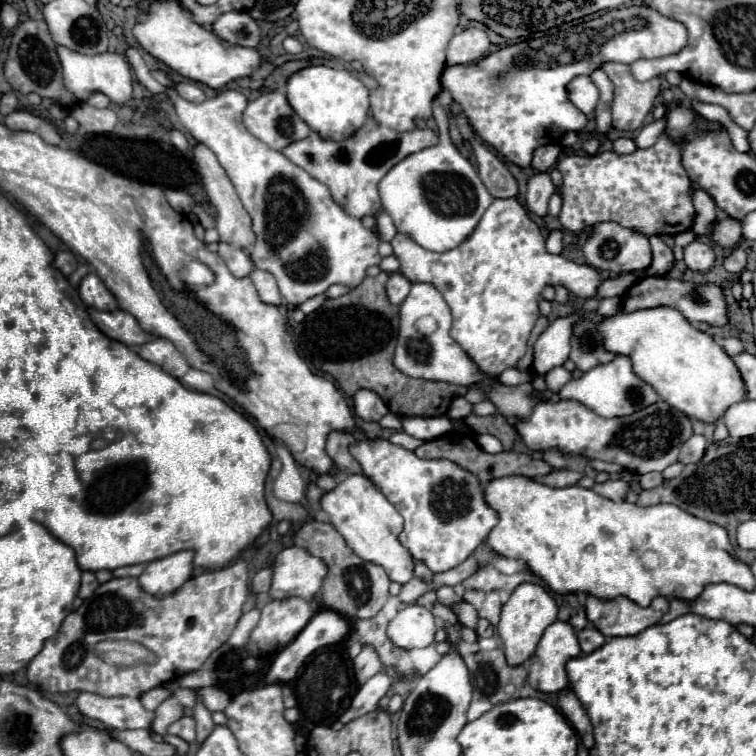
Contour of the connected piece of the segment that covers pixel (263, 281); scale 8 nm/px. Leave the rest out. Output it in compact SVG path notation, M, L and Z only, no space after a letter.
M254 269L250 275L248 275L256 289L258 289L258 295L264 303L270 303L270 305L282 305L282 295L278 291L278 285L274 281L274 277L268 273L268 271L260 271L260 269Z

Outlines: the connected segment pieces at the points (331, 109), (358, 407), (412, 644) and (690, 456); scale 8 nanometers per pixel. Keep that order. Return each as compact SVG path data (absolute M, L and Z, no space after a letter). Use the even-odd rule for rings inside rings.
M310 65L288 79L286 97L290 107L316 131L322 139L342 141L354 135L368 115L368 89L346 69L332 69L326 65Z
M360 389L354 395L354 411L364 421L380 421L388 413L388 407L374 391Z
M406 605L388 623L388 637L396 647L416 649L434 643L436 623L432 613L422 605Z
M692 435L680 449L678 461L688 465L688 463L698 463L704 457L706 451L706 439L702 435Z

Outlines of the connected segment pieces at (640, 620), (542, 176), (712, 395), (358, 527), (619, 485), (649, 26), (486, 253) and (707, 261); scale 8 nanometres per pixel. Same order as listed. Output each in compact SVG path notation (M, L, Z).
M588 597L586 617L604 637L628 637L660 623L668 613L668 607L666 597L656 597L650 607L638 607L626 597L616 597L612 601Z
M536 173L534 177L530 177L528 191L526 191L526 209L536 217L544 217L552 191L554 185L548 173Z
M670 307L640 309L634 313L620 311L612 317L604 317L598 323L604 349L614 355L626 355L632 359L632 369L674 409L712 423L724 415L724 411L742 399L746 399L742 377L714 339L692 327L682 313Z
M348 475L336 489L324 493L322 509L330 515L332 525L346 539L350 549L358 553L364 561L382 565L388 573L390 581L404 585L414 579L414 557L412 553L398 541L398 533L402 533L402 515L394 509L390 501L372 485L364 475Z
M616 479L616 481L606 481L606 483L596 483L594 491L610 501L624 501L626 493L630 491L630 485L624 479Z
M632 5L612 9L556 35L504 47L478 63L446 67L442 85L462 105L470 125L486 143L508 161L528 167L536 147L560 143L566 131L586 127L586 115L568 101L566 93L566 85L574 77L590 75L608 61L630 65L638 59L668 57L680 53L686 41L688 33L680 21L664 17L652 7Z
M494 199L474 233L456 249L444 253L426 251L402 233L392 239L392 247L404 277L412 283L430 283L446 297L452 309L450 335L480 369L494 377L514 367L526 353L528 335L540 317L540 291L546 285L562 283L576 297L594 299L604 281L590 265L578 265L560 255L550 255L538 225L518 199Z
M692 241L684 249L684 261L686 261L688 269L692 269L696 273L708 273L714 267L714 251L704 241Z

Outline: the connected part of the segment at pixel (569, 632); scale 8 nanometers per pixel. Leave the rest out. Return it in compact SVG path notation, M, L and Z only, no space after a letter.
M556 621L546 627L530 657L530 685L542 693L558 695L568 687L566 661L580 655L576 631L570 623Z

